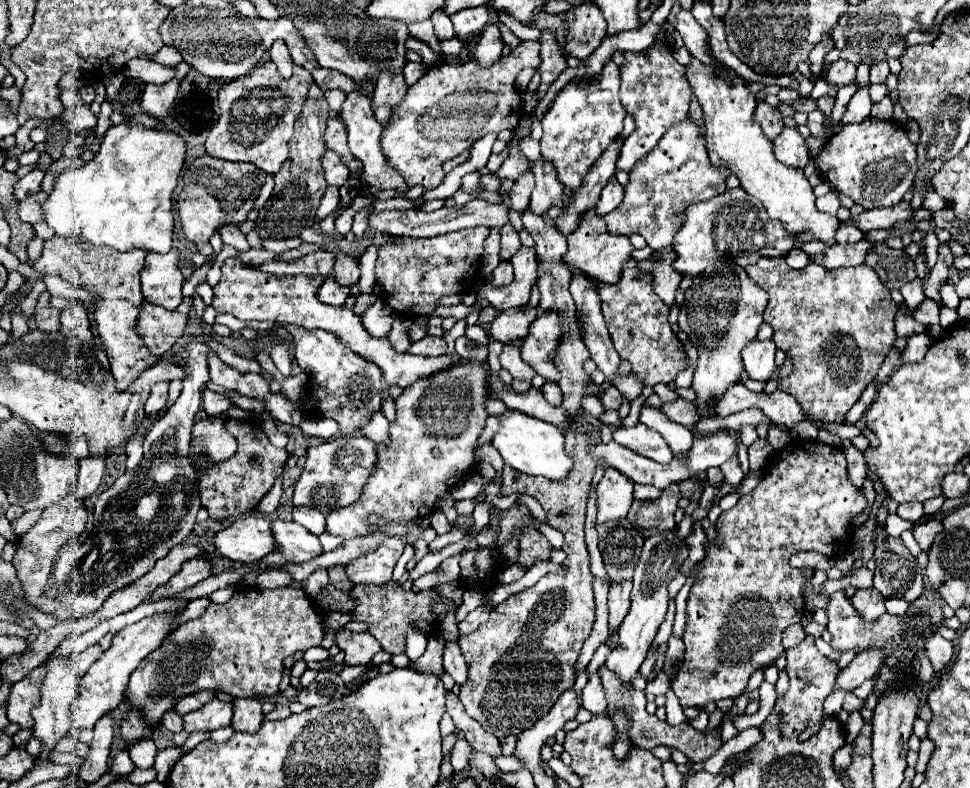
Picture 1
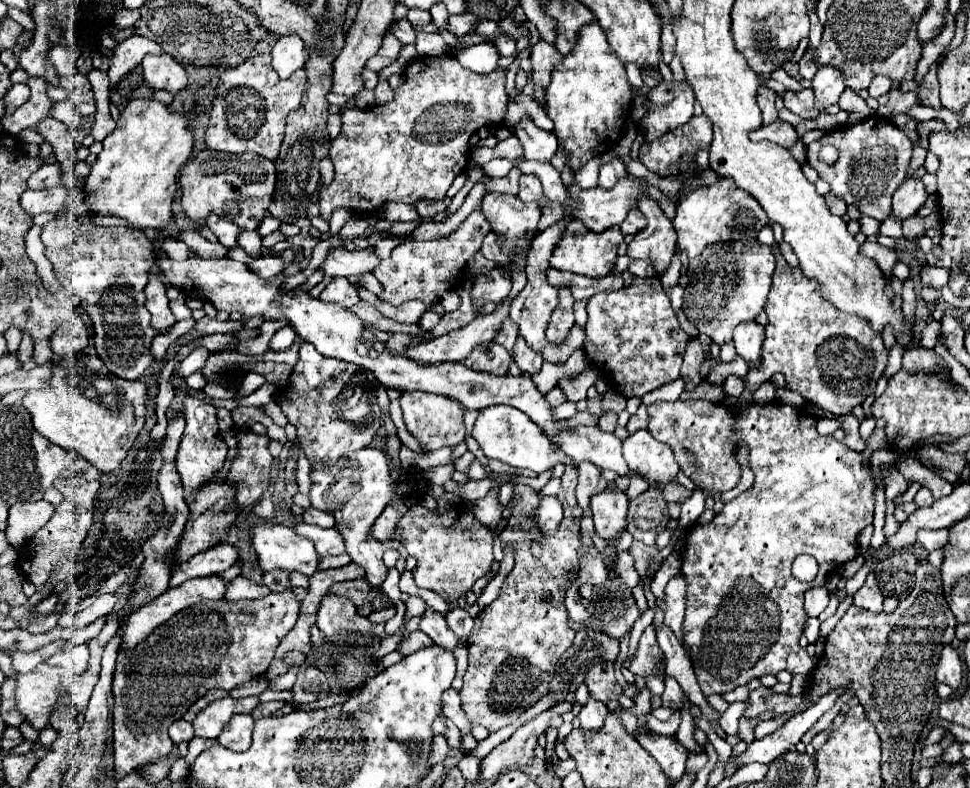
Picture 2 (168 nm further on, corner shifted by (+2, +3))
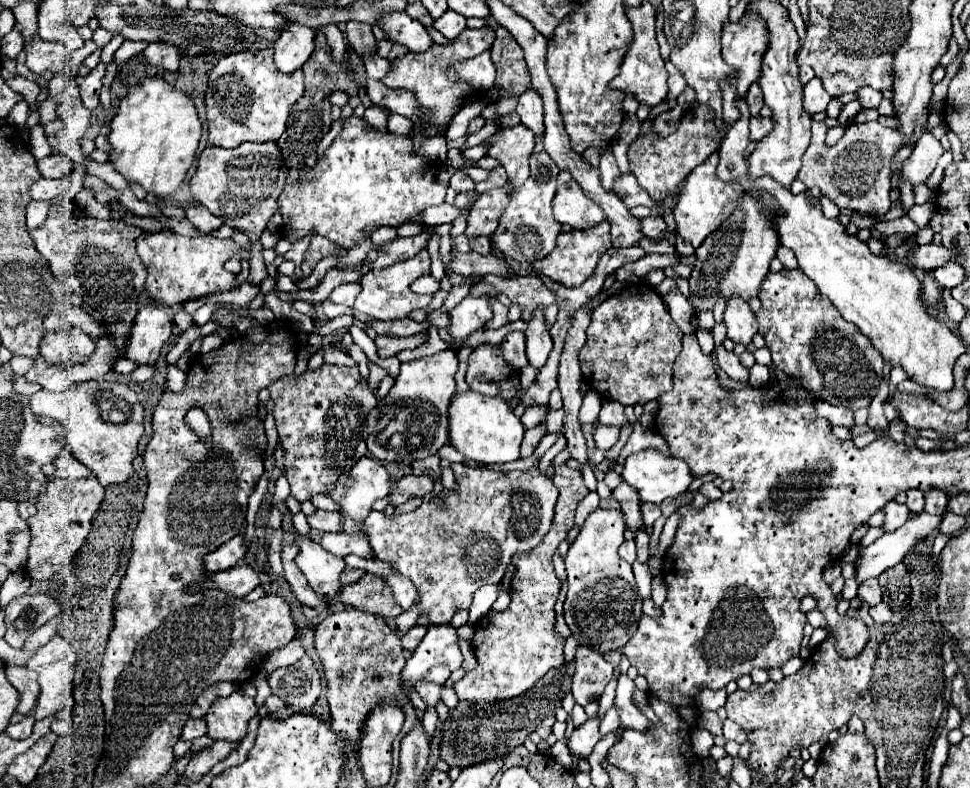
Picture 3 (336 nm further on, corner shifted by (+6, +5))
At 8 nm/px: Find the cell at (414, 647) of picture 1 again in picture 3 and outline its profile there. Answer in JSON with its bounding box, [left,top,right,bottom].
[331,455,389,535]

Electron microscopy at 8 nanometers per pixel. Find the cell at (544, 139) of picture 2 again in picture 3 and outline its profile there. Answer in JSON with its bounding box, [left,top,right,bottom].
[517,91,545,137]

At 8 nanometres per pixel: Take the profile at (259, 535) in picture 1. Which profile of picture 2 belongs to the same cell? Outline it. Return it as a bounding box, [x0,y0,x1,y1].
[251,523,319,577]

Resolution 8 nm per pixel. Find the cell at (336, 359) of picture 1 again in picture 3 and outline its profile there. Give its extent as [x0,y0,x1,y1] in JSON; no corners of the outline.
[269,363,377,501]

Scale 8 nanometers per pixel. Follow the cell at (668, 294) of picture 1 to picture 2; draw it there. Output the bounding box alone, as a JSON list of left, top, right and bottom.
[627,197,677,275]

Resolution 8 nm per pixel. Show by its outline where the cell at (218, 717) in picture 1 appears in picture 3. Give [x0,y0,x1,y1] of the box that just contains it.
[205,691,257,741]

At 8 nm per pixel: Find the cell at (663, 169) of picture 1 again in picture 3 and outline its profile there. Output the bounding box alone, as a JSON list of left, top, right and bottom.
[553,171,607,229]

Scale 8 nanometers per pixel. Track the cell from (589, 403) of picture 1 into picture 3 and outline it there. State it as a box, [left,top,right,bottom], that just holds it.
[521,405,549,429]

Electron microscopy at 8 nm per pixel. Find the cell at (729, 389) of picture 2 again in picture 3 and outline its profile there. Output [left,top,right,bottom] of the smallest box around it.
[717,347,749,381]

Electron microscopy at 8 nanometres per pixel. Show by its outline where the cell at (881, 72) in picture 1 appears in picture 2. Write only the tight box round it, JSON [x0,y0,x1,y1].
[867,75,891,99]

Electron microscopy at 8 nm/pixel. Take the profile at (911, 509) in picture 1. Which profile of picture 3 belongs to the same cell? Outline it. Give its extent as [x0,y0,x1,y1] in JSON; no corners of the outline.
[883,501,909,531]

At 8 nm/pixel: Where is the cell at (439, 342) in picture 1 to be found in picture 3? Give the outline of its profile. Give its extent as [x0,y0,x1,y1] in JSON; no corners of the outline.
[369,349,459,461]

